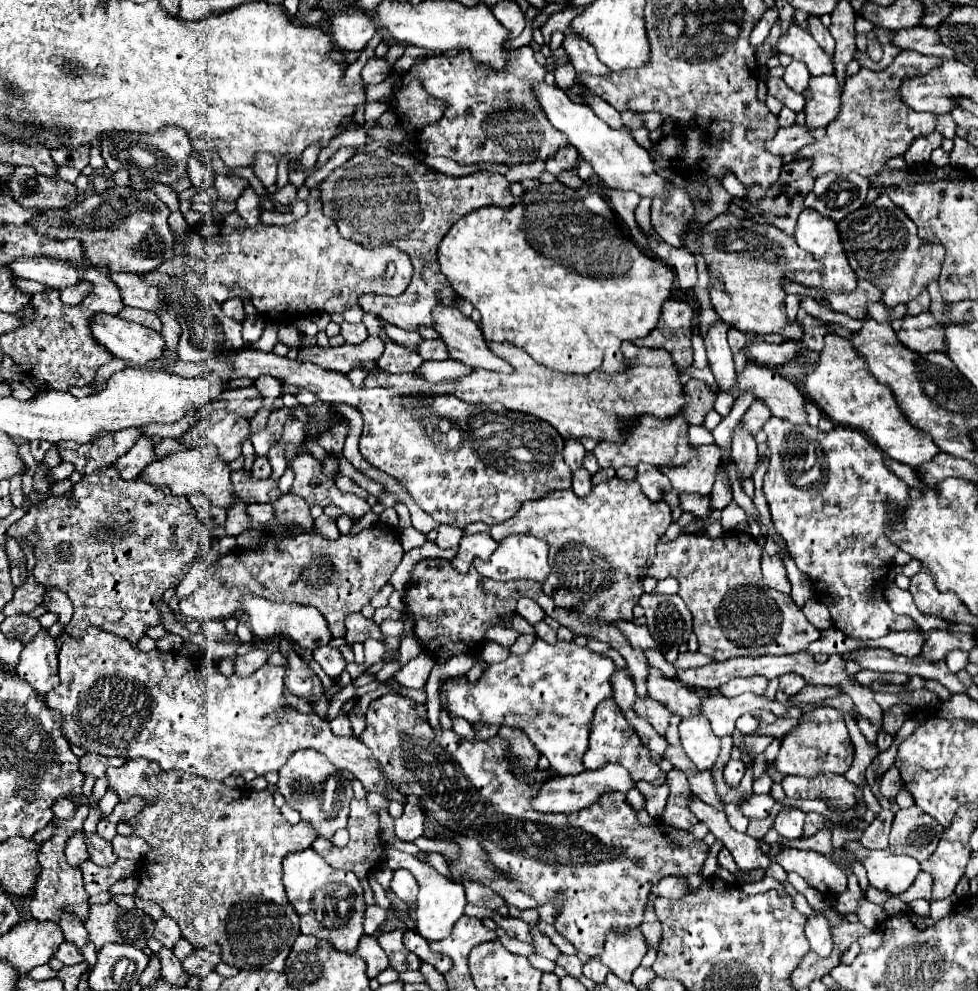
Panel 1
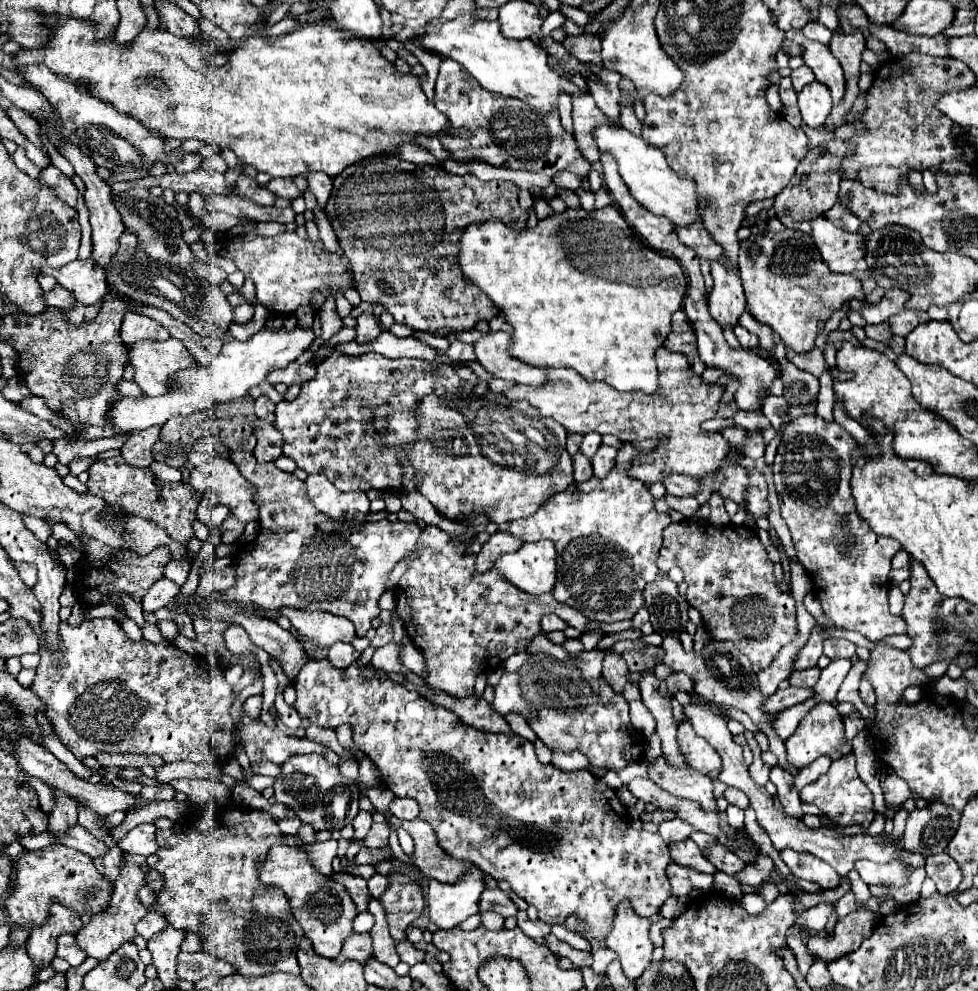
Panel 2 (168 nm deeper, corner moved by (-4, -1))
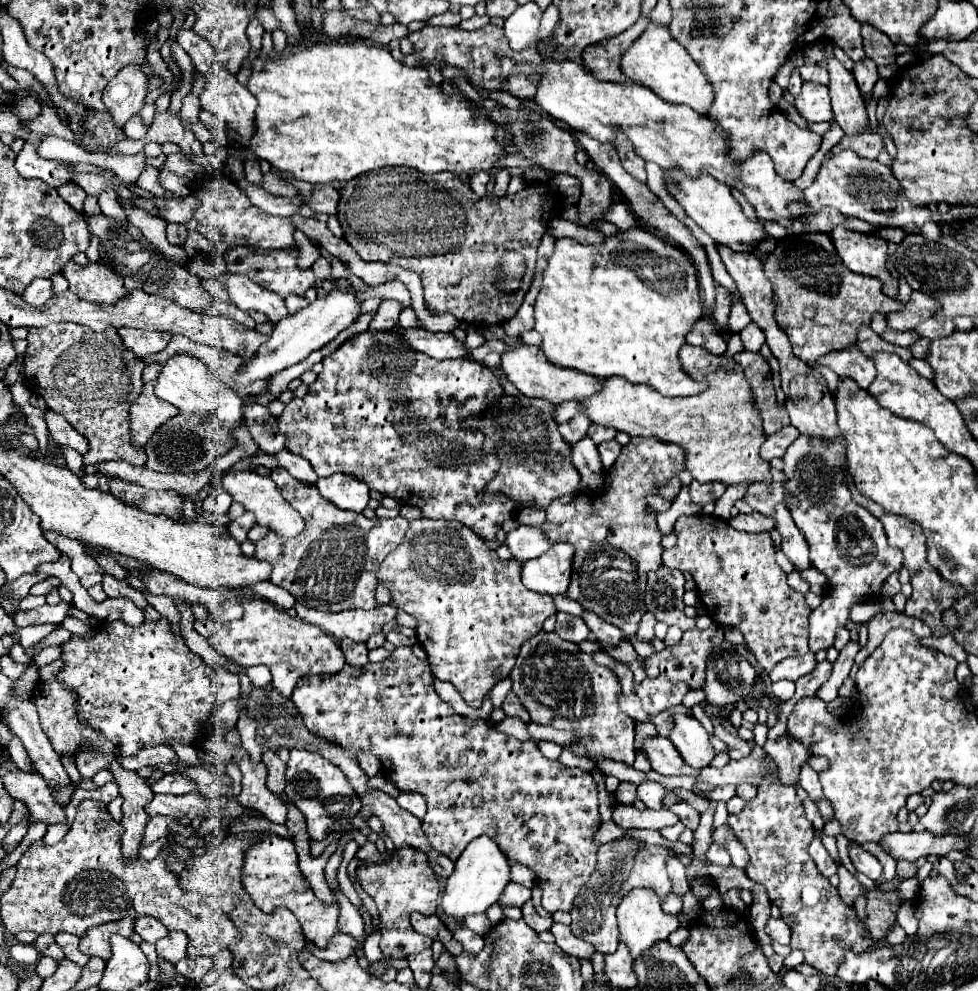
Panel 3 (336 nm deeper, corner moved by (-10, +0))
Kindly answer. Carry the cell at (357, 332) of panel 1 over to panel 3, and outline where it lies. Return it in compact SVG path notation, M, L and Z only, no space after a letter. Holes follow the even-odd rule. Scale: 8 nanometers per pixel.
M396 299L382 301L380 309L376 311L376 317L370 323L370 329L382 331L382 329L394 329L394 327L398 327L398 315L402 313L402 309L404 309L404 305L398 303Z

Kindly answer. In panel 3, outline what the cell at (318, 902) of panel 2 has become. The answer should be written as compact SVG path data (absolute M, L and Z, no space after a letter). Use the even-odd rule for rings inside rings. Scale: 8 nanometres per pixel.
M260 833L258 841L252 843L252 847L248 847L244 853L242 885L262 911L272 913L276 907L290 909L298 917L306 939L310 939L314 945L326 947L328 939L336 933L338 905L324 905L320 899L316 899L316 895L312 893L310 885L298 869L298 855L290 839L282 839L274 833Z

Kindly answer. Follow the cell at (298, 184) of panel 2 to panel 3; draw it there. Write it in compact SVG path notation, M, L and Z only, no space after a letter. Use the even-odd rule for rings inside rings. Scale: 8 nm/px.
M314 185L312 197L306 199L312 211L326 215L336 215L338 201L340 201L340 193L332 185Z

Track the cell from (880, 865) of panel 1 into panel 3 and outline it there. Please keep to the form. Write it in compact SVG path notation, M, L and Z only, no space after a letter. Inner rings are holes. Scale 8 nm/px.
M850 843L848 845L848 853L850 853L850 861L854 863L856 871L868 875L872 881L876 881L880 875L882 875L882 865L880 861L870 855L866 849L862 849L862 845L858 843Z

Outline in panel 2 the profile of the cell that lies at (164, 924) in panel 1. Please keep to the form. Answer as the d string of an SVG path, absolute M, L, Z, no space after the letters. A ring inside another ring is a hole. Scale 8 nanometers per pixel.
M148 912L140 922L138 922L138 934L144 936L146 940L154 938L158 932L162 932L162 928L166 928L168 920L164 916L160 916L158 912Z

